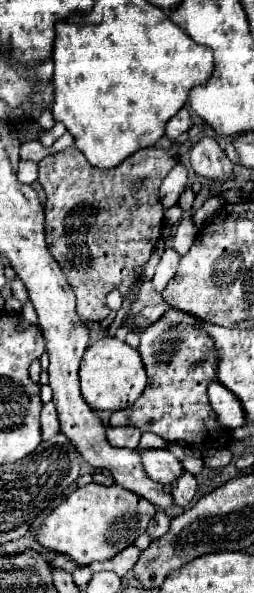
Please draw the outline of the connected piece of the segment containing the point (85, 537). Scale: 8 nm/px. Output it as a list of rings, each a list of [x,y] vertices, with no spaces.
[[[90,483],[74,489],[40,525],[36,531],[36,541],[60,555],[70,557],[76,565],[90,565],[94,561],[108,561],[124,551],[128,545],[140,537],[156,509],[148,499],[134,495],[120,485],[98,485]]]

